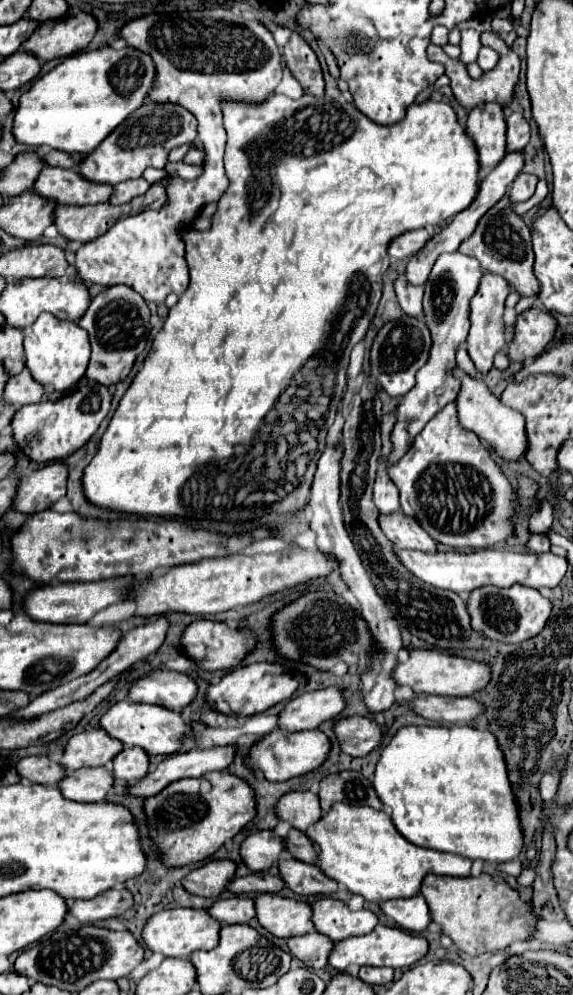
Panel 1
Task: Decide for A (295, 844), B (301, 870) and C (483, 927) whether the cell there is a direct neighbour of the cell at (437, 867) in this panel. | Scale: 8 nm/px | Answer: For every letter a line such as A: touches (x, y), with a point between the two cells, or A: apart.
A: touches (314, 845)
B: touches (326, 874)
C: touches (442, 875)

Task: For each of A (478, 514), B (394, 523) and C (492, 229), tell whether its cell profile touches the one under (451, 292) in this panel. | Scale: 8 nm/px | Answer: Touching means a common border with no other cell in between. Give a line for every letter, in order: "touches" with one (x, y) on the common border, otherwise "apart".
A: touches (408, 450)
B: touches (390, 513)
C: touches (473, 257)

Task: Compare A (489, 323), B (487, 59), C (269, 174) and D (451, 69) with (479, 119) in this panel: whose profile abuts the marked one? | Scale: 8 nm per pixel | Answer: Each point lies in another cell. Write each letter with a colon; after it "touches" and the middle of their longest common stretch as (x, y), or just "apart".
A: apart
B: apart
C: touches (474, 146)
D: touches (488, 102)

